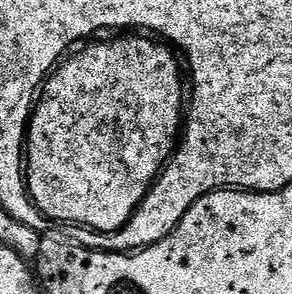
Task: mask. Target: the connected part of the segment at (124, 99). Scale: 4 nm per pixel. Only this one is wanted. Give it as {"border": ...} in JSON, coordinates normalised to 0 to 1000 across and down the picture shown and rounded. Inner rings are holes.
{"border":[[[401,116],[384,129],[346,129],[267,160],[247,187],[212,204],[171,245],[127,330],[127,350],[113,357],[113,391],[99,398],[99,446],[79,534],[86,626],[99,639],[96,667],[113,677],[113,697],[158,752],[199,748],[209,762],[277,762],[281,779],[318,776],[373,793],[408,782],[438,759],[459,714],[490,687],[490,673],[565,575],[579,534],[606,510],[613,466],[627,446],[627,384],[640,367],[640,286],[637,276],[634,286],[620,276],[620,231],[627,245],[627,218],[610,180],[575,146],[541,143],[497,116]]]}

